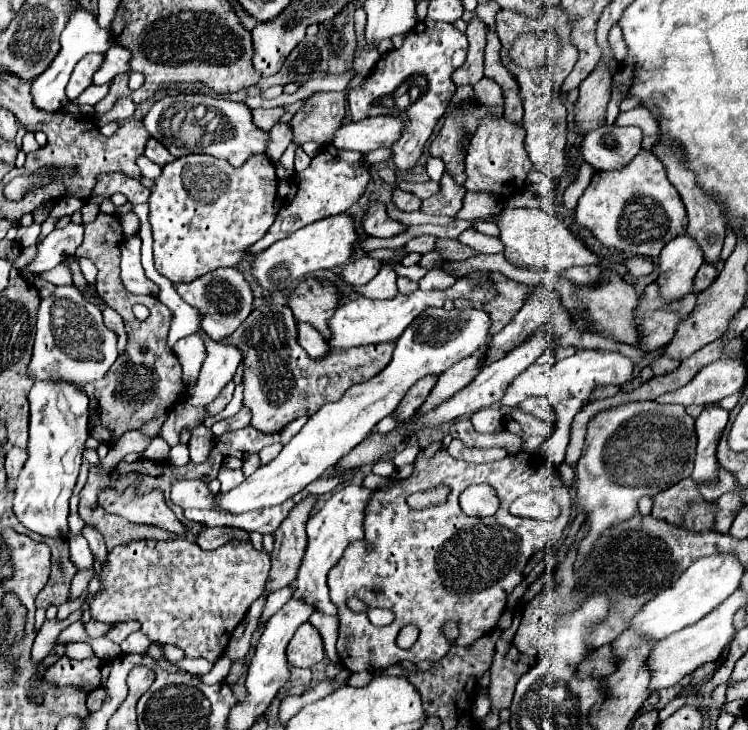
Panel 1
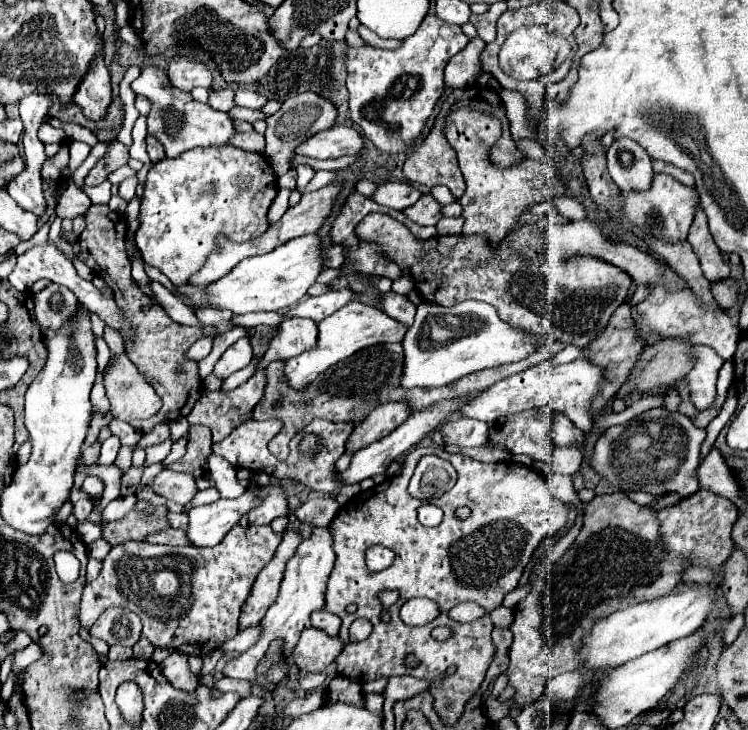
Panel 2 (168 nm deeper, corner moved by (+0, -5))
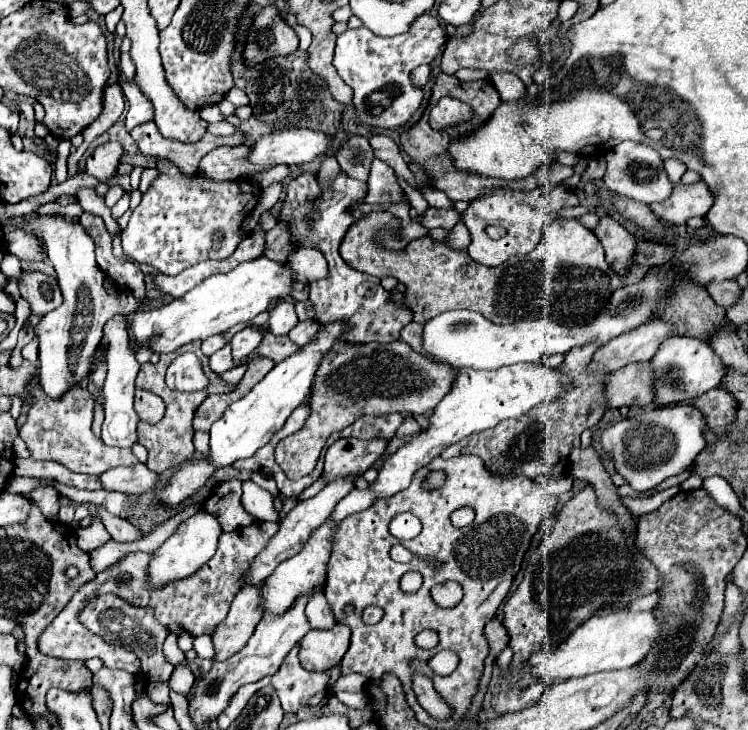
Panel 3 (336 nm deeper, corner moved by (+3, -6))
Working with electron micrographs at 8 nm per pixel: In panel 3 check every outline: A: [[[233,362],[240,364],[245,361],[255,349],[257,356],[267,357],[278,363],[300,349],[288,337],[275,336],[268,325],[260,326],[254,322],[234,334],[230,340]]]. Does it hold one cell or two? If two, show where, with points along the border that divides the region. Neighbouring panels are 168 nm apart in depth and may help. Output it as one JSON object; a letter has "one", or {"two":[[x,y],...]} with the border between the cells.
{"A":{"two":[[246,326],[253,325],[262,334],[255,349]]}}

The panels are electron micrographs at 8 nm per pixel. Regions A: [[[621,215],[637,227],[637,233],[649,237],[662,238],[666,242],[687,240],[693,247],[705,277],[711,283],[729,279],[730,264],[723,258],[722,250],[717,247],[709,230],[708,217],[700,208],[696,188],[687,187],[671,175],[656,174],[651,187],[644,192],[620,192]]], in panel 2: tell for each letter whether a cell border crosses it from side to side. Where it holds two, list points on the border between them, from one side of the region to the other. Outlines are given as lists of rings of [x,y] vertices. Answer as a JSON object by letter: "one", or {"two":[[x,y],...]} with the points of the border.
{"A":{"two":[[699,208],[695,211],[685,237],[686,239]]}}

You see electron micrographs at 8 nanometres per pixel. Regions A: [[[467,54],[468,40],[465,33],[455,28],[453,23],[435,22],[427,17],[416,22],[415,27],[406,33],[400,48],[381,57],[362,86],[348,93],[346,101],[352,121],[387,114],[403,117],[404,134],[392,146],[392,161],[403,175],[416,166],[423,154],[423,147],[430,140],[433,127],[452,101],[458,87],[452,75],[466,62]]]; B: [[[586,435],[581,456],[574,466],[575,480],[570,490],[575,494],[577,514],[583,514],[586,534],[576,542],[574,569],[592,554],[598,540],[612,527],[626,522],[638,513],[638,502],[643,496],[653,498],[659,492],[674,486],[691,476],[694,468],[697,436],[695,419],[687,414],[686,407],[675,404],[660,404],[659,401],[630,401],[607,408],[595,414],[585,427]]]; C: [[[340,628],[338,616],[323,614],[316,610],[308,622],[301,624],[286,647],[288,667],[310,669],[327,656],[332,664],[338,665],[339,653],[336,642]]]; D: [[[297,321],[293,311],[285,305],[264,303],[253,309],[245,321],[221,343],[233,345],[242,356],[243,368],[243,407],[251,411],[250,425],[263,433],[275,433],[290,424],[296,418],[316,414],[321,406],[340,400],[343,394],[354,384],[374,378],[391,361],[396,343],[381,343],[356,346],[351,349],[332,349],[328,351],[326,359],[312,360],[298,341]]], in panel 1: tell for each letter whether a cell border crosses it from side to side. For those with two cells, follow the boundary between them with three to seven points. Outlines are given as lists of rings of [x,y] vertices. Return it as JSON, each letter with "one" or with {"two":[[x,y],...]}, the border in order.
{"A":"one","B":"one","C":{"two":[[308,620],[321,638],[324,656]]},"D":"one"}

